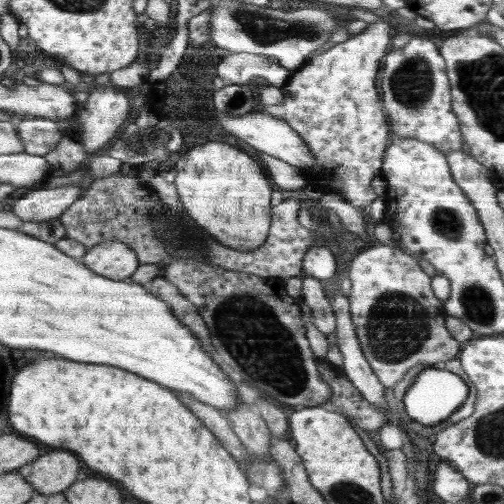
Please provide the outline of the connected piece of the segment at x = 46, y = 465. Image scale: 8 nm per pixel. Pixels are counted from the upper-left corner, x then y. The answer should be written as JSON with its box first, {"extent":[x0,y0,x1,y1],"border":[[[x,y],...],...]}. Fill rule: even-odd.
{"extent":[18,449,80,495],"border":[[[54,449],[39,459],[24,464],[18,471],[34,485],[36,493],[52,495],[64,492],[64,489],[77,481],[80,462],[74,454]]]}

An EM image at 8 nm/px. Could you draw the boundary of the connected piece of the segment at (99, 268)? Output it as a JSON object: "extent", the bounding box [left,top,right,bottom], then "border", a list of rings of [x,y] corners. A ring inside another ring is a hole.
{"extent":[81,240,139,281],"border":[[[116,240],[90,247],[81,260],[93,272],[118,281],[130,280],[139,268],[136,251],[130,245]]]}

